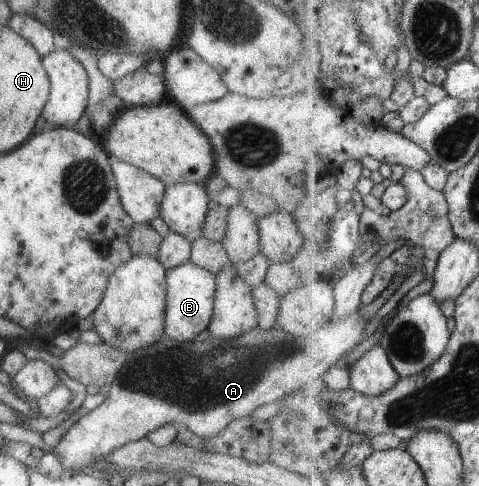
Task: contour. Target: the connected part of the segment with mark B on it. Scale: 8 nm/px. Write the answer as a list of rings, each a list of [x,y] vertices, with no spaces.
[[[189,261],[166,269],[165,281],[164,334],[178,342],[191,342],[195,335],[208,326],[211,319],[216,288],[215,274]]]

